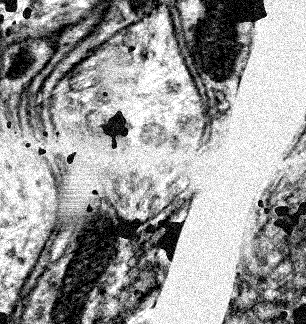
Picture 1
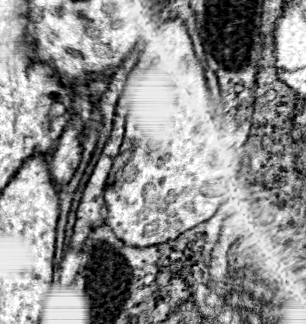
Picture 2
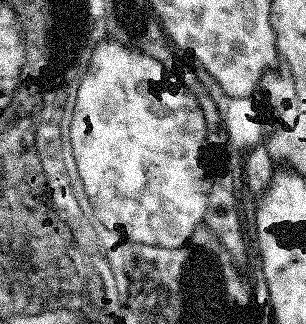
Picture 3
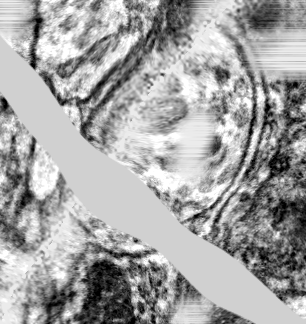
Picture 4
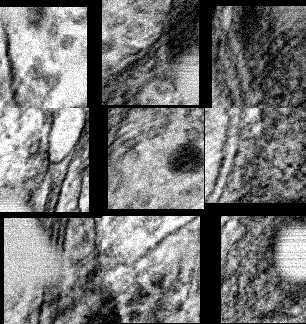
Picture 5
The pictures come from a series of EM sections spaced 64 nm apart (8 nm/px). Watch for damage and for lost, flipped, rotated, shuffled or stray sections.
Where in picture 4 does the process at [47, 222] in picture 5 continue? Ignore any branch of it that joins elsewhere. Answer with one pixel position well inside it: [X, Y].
[28, 230]

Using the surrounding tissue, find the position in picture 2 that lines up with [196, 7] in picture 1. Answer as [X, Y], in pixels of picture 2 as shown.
[219, 2]

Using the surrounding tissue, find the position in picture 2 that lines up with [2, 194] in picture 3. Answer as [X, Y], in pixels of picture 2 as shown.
[294, 165]

